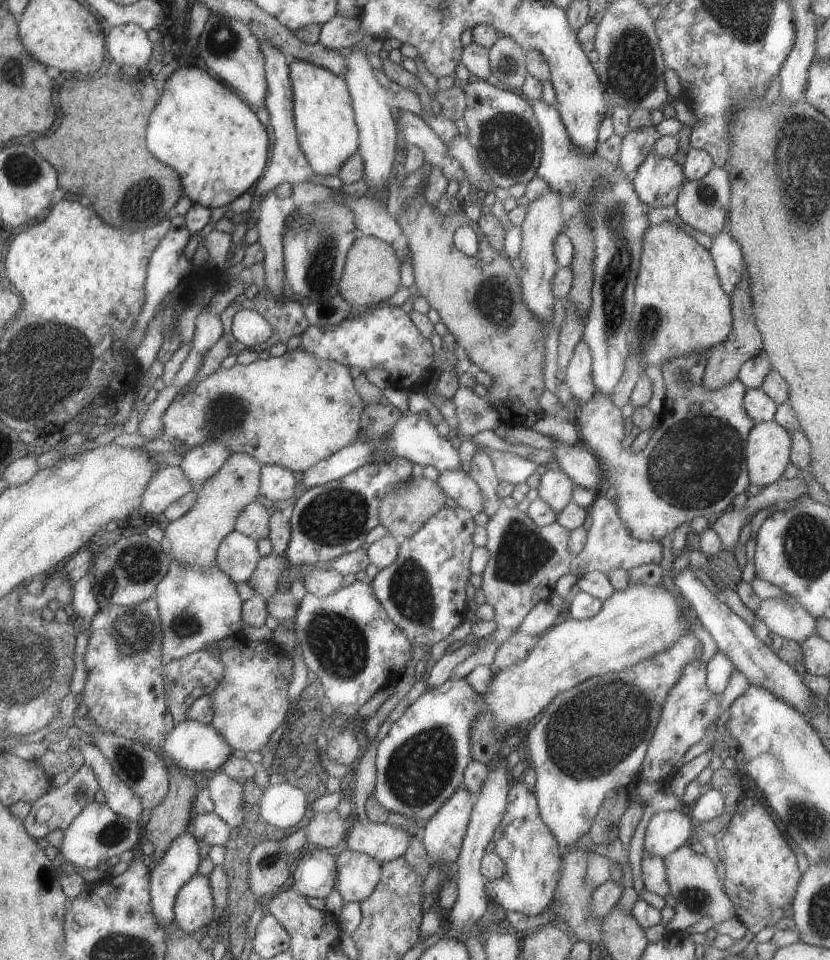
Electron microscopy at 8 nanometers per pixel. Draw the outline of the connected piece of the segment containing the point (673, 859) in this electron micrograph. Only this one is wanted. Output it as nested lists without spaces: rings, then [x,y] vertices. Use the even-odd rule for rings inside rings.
[[[688,843],[679,846],[662,860],[669,891],[675,904],[673,918],[663,924],[666,933],[686,933],[690,928],[698,928],[698,924],[703,923],[705,927],[710,924],[720,924],[735,917],[733,904],[725,895],[723,884],[716,875],[716,867],[704,853],[694,852]]]

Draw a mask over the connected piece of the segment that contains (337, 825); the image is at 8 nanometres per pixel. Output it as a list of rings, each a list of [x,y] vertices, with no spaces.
[[[335,809],[332,812],[315,812],[304,829],[306,844],[333,852],[340,849],[347,834],[345,820]]]

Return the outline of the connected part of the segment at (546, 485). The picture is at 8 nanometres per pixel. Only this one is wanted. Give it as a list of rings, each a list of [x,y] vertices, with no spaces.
[[[561,470],[540,471],[538,498],[559,514],[572,501],[573,482]]]

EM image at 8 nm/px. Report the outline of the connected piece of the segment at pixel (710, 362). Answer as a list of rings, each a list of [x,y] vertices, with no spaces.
[[[747,276],[742,278],[731,294],[730,306],[732,307],[731,334],[707,353],[706,368],[701,380],[705,390],[718,390],[725,384],[729,384],[733,378],[737,377],[739,368],[745,360],[762,355],[762,341],[752,318],[752,297]]]

